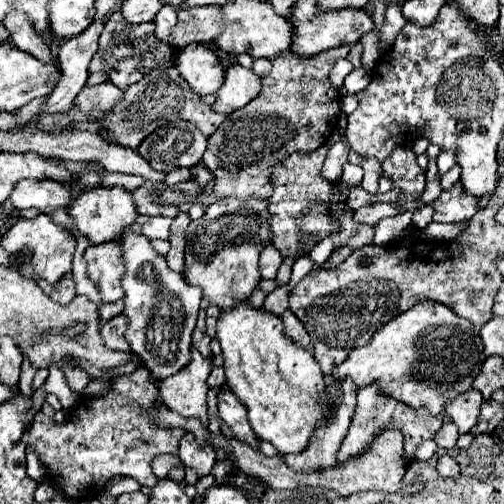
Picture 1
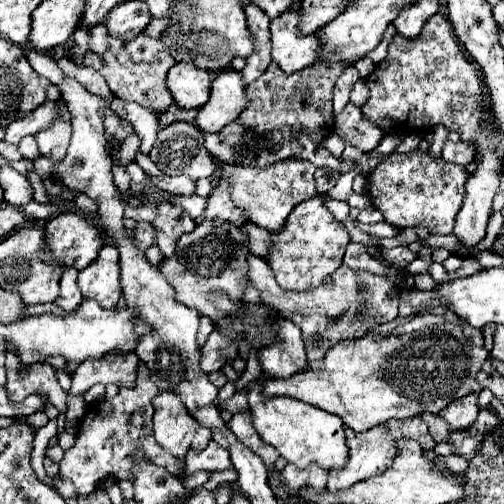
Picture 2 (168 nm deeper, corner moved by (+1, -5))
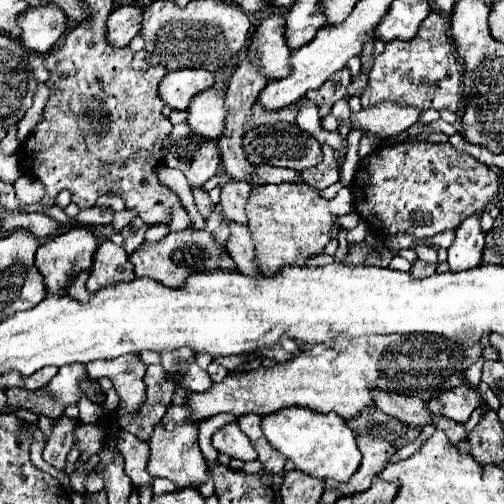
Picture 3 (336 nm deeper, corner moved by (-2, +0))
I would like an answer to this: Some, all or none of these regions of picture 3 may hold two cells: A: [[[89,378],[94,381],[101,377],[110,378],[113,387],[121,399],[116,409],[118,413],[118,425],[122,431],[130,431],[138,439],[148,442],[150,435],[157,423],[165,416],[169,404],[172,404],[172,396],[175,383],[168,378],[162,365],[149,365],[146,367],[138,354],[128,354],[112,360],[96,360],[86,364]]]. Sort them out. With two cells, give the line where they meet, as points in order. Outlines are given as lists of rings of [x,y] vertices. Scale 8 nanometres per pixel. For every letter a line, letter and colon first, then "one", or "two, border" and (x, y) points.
A: two, border (146, 367), (143, 377), (145, 386), (144, 403), (134, 414), (129, 414), (119, 406)

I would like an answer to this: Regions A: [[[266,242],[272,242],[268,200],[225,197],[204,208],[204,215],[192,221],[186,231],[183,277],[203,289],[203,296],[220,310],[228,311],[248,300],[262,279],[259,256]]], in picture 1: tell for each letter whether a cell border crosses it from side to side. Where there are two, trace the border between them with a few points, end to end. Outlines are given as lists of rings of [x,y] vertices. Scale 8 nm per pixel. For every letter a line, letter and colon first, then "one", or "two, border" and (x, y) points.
A: one

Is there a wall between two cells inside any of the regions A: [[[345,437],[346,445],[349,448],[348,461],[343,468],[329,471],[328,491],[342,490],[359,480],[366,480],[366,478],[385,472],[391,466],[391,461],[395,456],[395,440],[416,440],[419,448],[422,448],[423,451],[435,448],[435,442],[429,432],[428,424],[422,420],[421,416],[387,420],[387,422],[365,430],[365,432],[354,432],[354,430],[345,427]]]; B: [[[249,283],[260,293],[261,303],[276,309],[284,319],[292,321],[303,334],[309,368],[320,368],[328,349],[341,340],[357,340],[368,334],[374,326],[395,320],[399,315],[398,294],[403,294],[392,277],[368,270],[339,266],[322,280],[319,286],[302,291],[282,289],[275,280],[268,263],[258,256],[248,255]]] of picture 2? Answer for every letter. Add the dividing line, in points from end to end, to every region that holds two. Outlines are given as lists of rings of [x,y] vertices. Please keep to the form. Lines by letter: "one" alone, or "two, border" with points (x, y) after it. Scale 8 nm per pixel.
A: one
B: one

